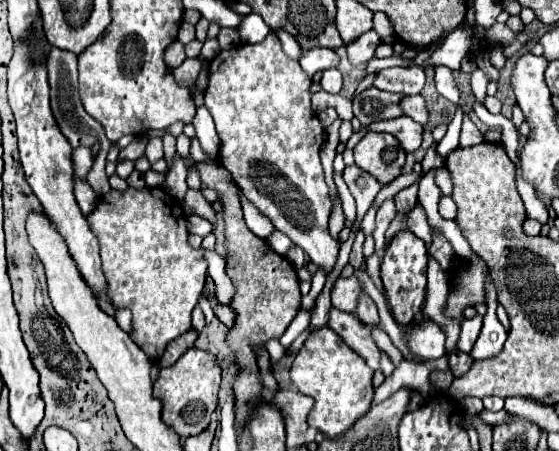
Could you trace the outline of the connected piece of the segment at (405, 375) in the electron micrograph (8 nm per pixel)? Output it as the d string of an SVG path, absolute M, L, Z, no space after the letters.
M446 355L439 359L418 361L418 363L410 361L410 359L402 359L402 363L394 369L394 373L390 377L386 377L384 383L378 387L378 391L374 393L374 403L372 405L384 401L388 395L394 395L396 389L400 389L400 387L422 391L424 397L436 395L436 391L428 383L428 375L430 375L430 371L434 371L435 369L449 370Z

